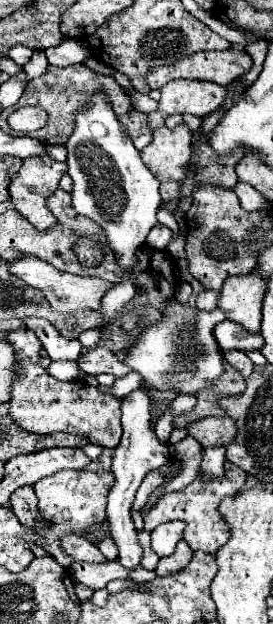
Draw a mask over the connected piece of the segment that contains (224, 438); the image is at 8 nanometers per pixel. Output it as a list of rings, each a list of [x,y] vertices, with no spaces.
[[[227,415],[225,417],[207,417],[201,421],[195,421],[187,427],[187,431],[203,447],[227,447],[237,435],[235,421],[229,419]]]

